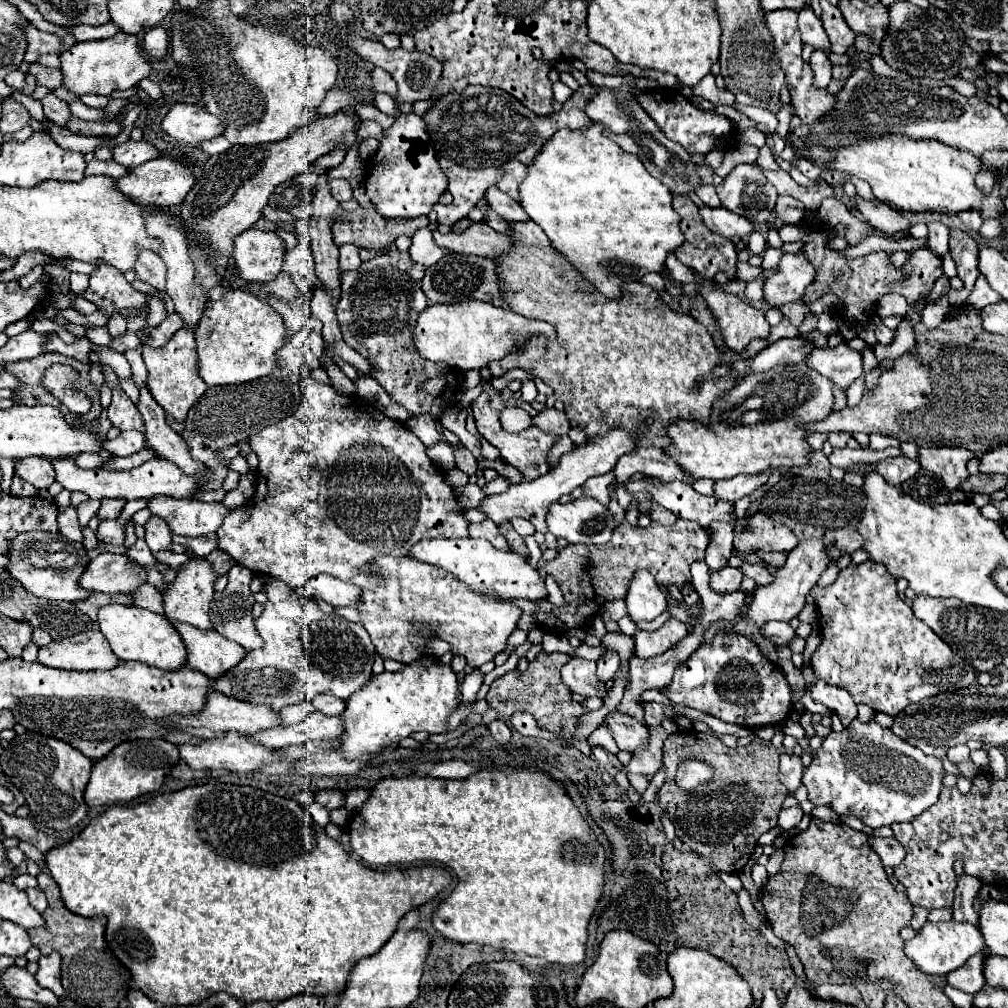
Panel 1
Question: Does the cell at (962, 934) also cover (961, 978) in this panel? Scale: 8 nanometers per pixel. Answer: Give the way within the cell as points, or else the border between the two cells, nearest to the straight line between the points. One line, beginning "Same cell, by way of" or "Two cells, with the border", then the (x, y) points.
Two cells, with the border (954, 971), (956, 969), (962, 968), (970, 957), (973, 957), (974, 955), (981, 953), (985, 948)

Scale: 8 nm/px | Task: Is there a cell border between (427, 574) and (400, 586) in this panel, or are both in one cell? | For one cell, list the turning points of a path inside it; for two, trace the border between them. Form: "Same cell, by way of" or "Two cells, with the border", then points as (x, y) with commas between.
Same cell, by way of (413, 576)

